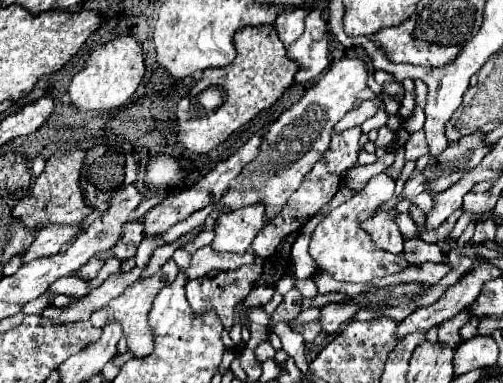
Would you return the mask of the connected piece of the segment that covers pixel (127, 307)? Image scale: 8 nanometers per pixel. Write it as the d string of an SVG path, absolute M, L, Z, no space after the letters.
M167 260L161 270L157 274L153 274L151 278L143 278L143 280L137 280L135 284L131 284L121 296L113 298L107 306L103 306L101 310L93 312L90 317L91 324L101 328L105 326L109 320L119 320L123 324L123 334L127 336L127 346L131 346L131 352L135 356L147 356L149 352L153 352L153 332L149 332L149 310L153 306L153 300L159 293L159 290L171 284L179 272L177 264L173 260Z

